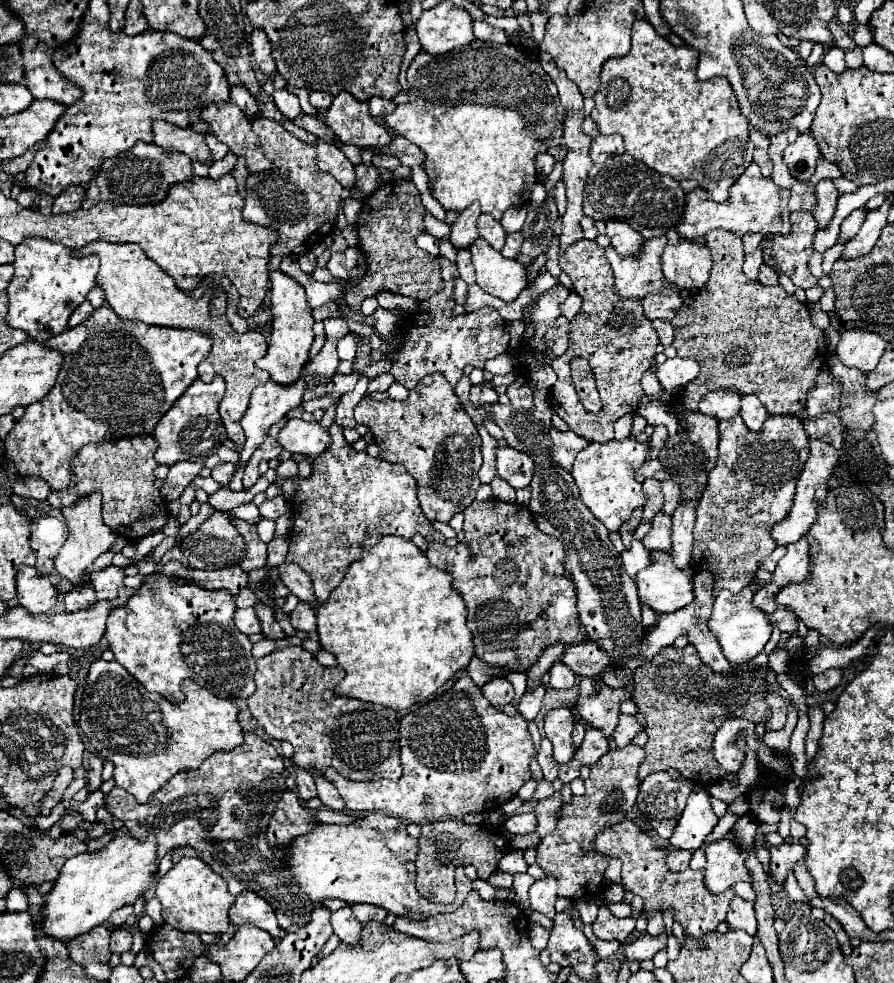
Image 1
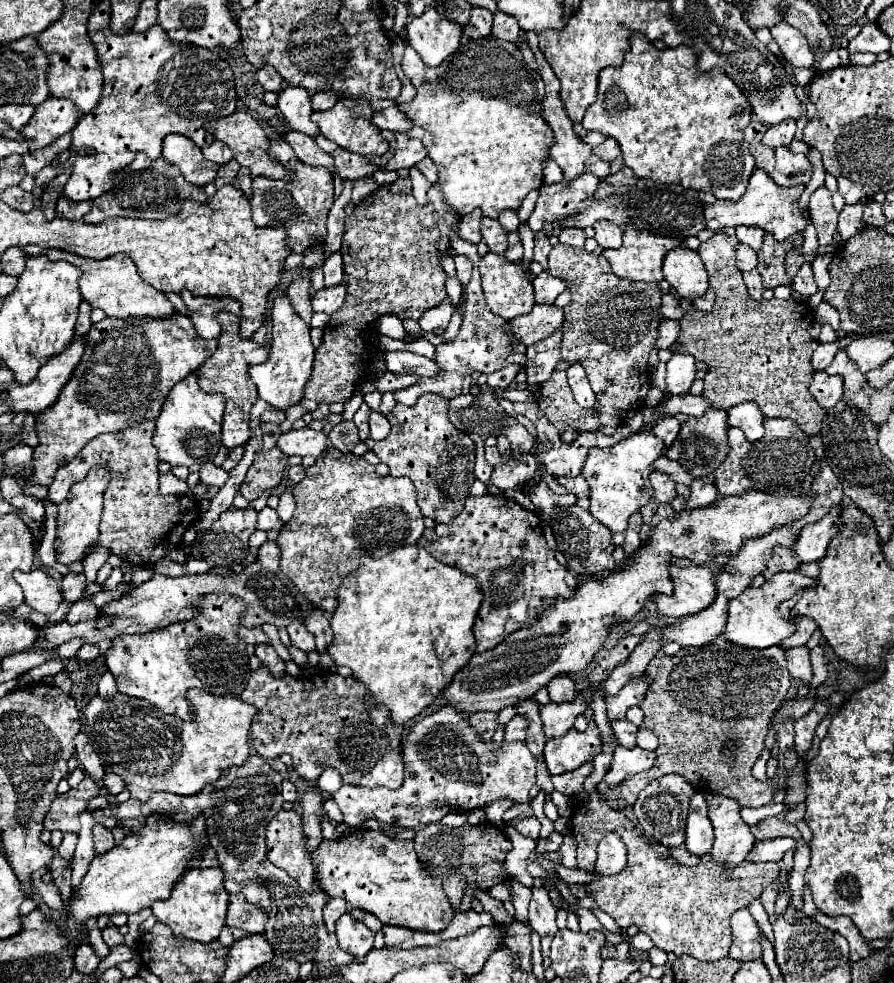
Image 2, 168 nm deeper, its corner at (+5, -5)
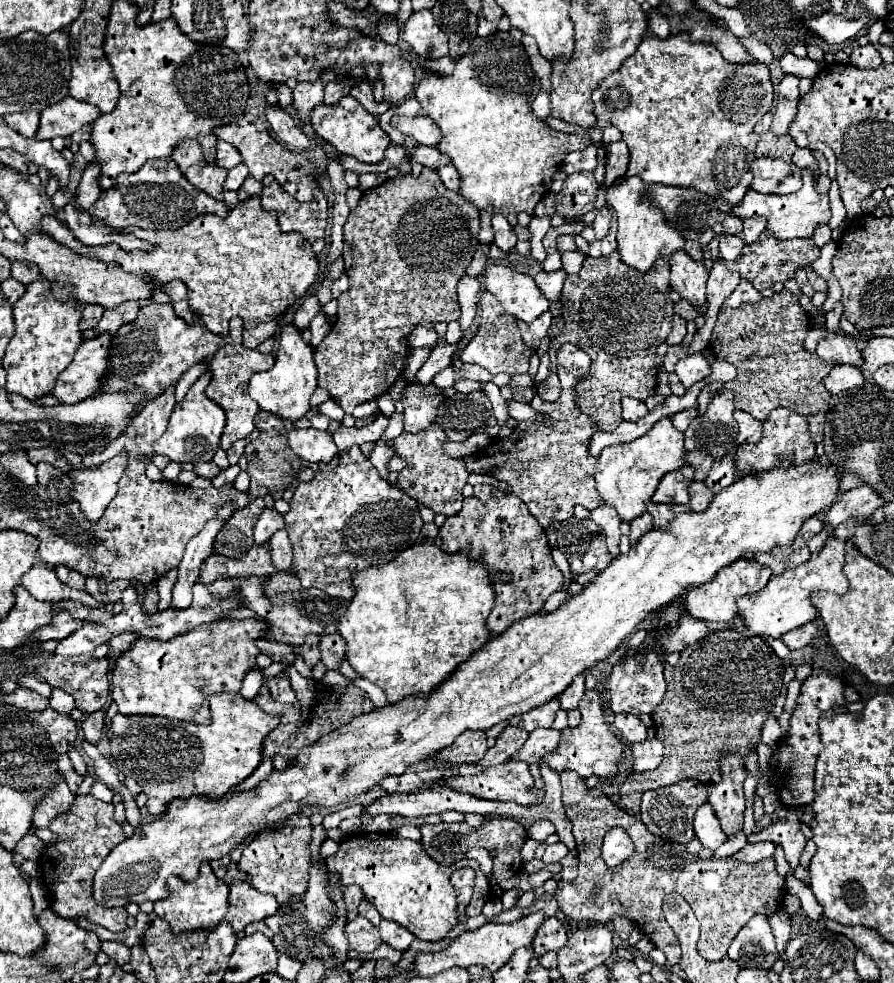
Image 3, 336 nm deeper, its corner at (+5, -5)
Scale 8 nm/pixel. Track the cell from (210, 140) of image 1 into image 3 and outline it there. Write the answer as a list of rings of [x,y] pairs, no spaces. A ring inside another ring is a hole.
[[[217,141],[217,157],[215,157],[215,163],[217,163],[219,167],[231,169],[231,167],[235,167],[235,165],[241,163],[241,161],[243,161],[243,159],[241,159],[239,151],[237,151],[233,145],[229,145],[229,143],[225,143],[225,141]]]

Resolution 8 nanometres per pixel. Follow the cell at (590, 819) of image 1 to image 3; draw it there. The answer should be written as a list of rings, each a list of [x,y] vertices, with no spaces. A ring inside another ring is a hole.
[[[657,739],[635,743],[631,745],[631,751],[633,751],[633,771],[637,773],[657,769],[663,759],[663,743]]]

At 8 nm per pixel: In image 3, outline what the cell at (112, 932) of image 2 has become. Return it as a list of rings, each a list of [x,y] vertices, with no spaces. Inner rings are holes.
[[[103,941],[103,943],[101,943],[101,949],[103,949],[109,957],[113,957],[119,967],[125,965],[125,963],[129,963],[131,951],[129,951],[129,947],[125,947],[125,945],[119,943],[119,941]]]

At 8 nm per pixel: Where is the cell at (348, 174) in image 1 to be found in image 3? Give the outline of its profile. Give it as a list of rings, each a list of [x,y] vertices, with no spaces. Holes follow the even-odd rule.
[[[267,105],[267,121],[271,123],[271,129],[275,131],[275,135],[279,137],[279,141],[291,149],[291,151],[303,151],[311,147],[309,137],[301,131],[301,127],[291,119],[289,113],[285,113],[279,105]]]

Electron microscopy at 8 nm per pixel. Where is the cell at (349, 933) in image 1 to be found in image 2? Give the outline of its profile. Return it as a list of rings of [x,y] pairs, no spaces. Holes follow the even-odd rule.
[[[349,913],[341,917],[341,921],[337,921],[335,933],[339,939],[339,947],[353,957],[365,957],[373,949],[373,931],[361,921],[353,919],[353,915]]]

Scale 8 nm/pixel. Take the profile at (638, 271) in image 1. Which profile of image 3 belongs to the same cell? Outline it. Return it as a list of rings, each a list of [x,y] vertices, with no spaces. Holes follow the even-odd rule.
[[[631,177],[625,185],[621,187],[615,187],[615,189],[609,189],[607,191],[607,203],[615,209],[617,213],[617,219],[619,219],[619,229],[617,229],[617,251],[621,255],[621,261],[639,271],[639,273],[647,273],[651,269],[655,269],[657,261],[663,259],[663,261],[669,261],[669,257],[683,249],[685,245],[685,239],[665,223],[665,217],[663,213],[647,203],[643,199],[643,191],[647,189],[649,185],[643,183],[639,177]]]

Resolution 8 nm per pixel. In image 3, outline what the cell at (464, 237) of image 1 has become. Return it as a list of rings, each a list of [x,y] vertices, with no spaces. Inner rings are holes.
[[[491,209],[481,211],[481,229],[479,229],[479,243],[491,243],[493,241],[493,229],[491,229]]]

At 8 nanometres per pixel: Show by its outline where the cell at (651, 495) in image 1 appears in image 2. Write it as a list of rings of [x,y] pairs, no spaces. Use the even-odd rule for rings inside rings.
[[[653,471],[649,475],[651,485],[653,485],[653,501],[655,503],[671,503],[677,497],[677,489],[675,483],[669,479],[669,475],[661,473],[661,471]]]

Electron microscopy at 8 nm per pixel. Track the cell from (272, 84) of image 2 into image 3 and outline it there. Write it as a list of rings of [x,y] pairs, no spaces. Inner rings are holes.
[[[273,83],[275,91],[277,91],[277,99],[279,99],[279,105],[281,107],[289,107],[291,101],[293,101],[293,95],[291,95],[291,89],[287,87],[287,83]]]

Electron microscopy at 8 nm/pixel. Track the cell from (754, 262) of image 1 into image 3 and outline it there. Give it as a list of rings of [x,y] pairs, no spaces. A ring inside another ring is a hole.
[[[719,235],[719,251],[721,251],[721,259],[723,261],[739,261],[741,257],[741,249],[745,247],[745,243],[735,237],[735,235]]]

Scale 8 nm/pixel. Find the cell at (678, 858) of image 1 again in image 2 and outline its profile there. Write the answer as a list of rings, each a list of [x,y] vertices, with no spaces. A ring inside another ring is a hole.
[[[681,845],[681,847],[677,847],[677,849],[671,849],[671,855],[673,855],[681,865],[697,865],[697,863],[701,861],[701,857],[689,853],[685,845]]]

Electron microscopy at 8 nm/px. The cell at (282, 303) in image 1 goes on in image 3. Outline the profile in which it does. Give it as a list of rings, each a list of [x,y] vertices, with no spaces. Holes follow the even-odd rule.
[[[293,323],[283,325],[279,335],[279,351],[275,357],[275,365],[269,371],[255,373],[249,381],[249,395],[257,401],[257,405],[273,415],[285,419],[301,419],[309,411],[311,393],[317,389],[317,369],[313,361],[313,349],[303,341],[299,329]]]

